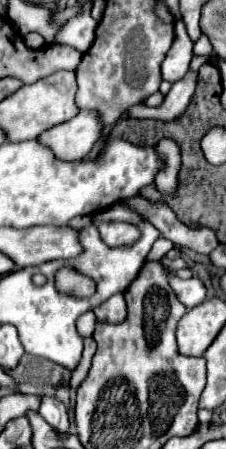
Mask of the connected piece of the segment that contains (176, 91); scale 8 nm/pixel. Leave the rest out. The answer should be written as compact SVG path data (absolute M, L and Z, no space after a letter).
M189 69L183 79L173 83L173 87L167 93L165 103L161 107L151 109L145 105L135 105L127 111L127 115L133 119L173 119L173 117L179 117L191 101L191 95L195 91L195 81L197 81L197 71Z

